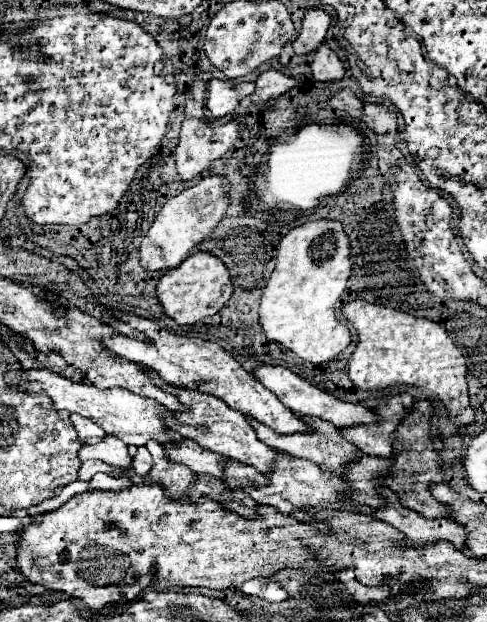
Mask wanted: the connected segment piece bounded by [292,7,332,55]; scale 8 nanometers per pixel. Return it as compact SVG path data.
M310 7L310 9L304 13L300 35L298 35L298 39L292 43L294 51L296 51L298 55L316 51L316 47L324 41L330 23L332 23L332 17L330 17L324 9L312 9L312 7Z

